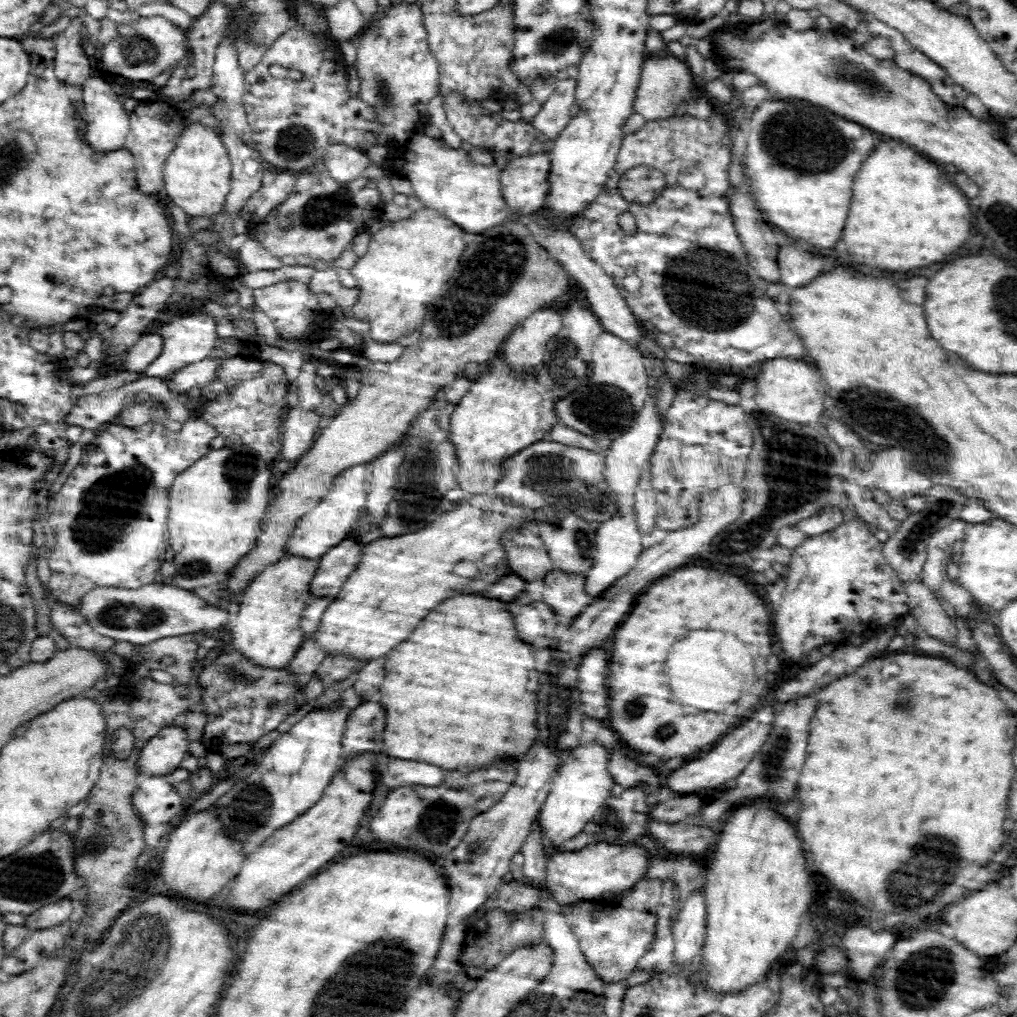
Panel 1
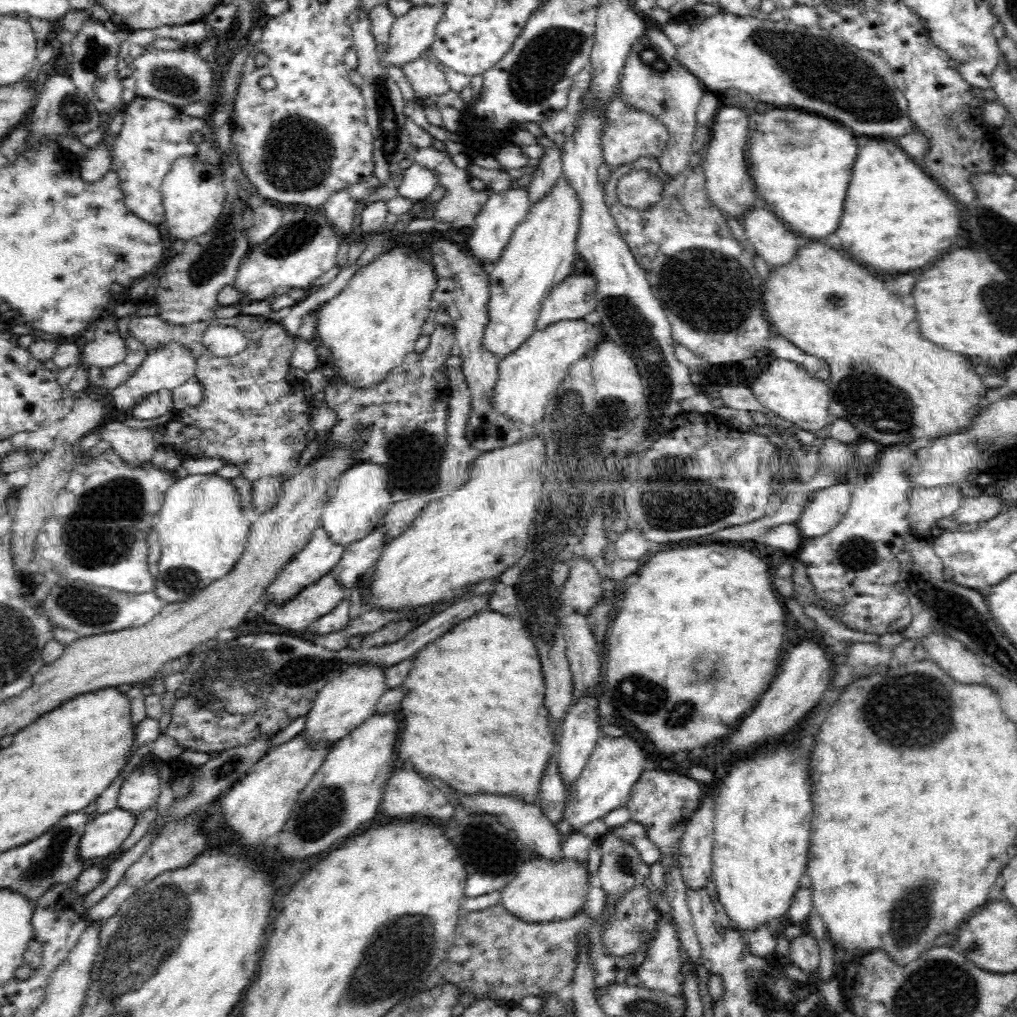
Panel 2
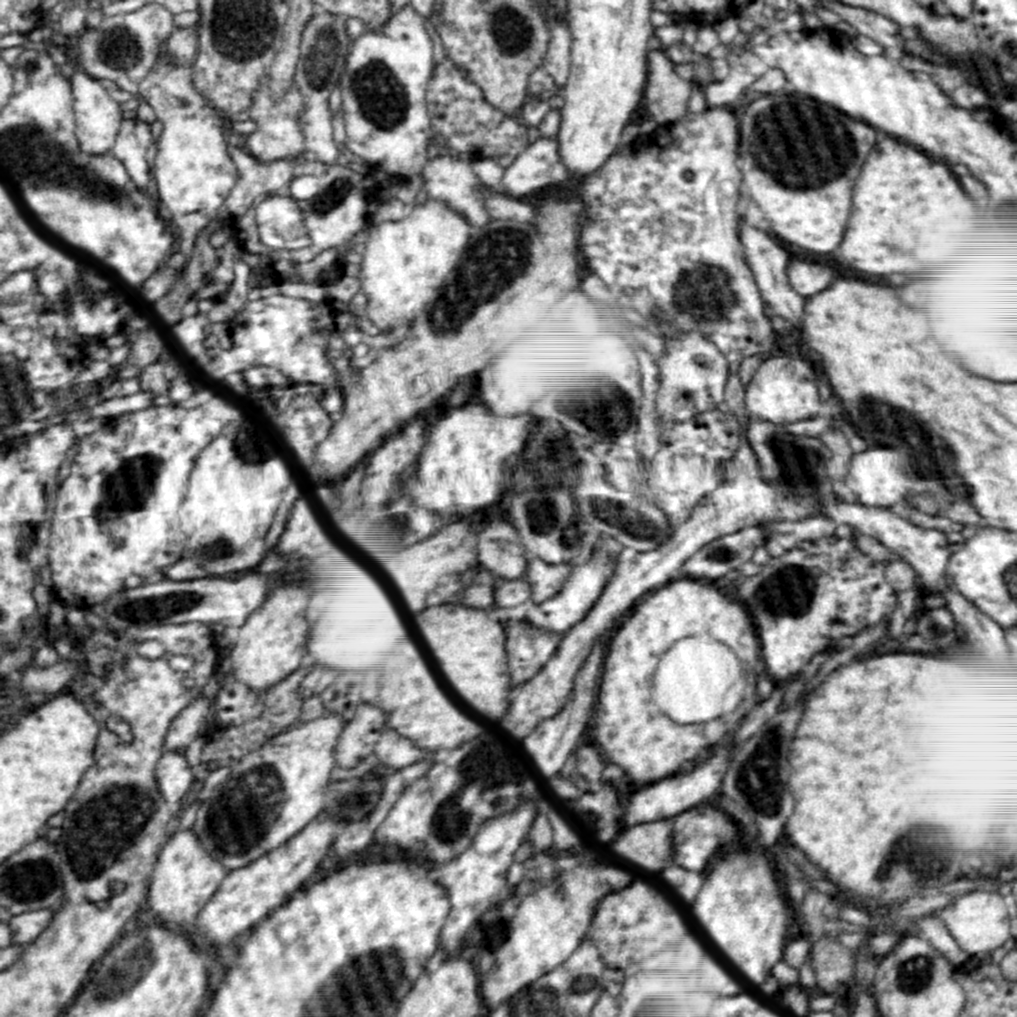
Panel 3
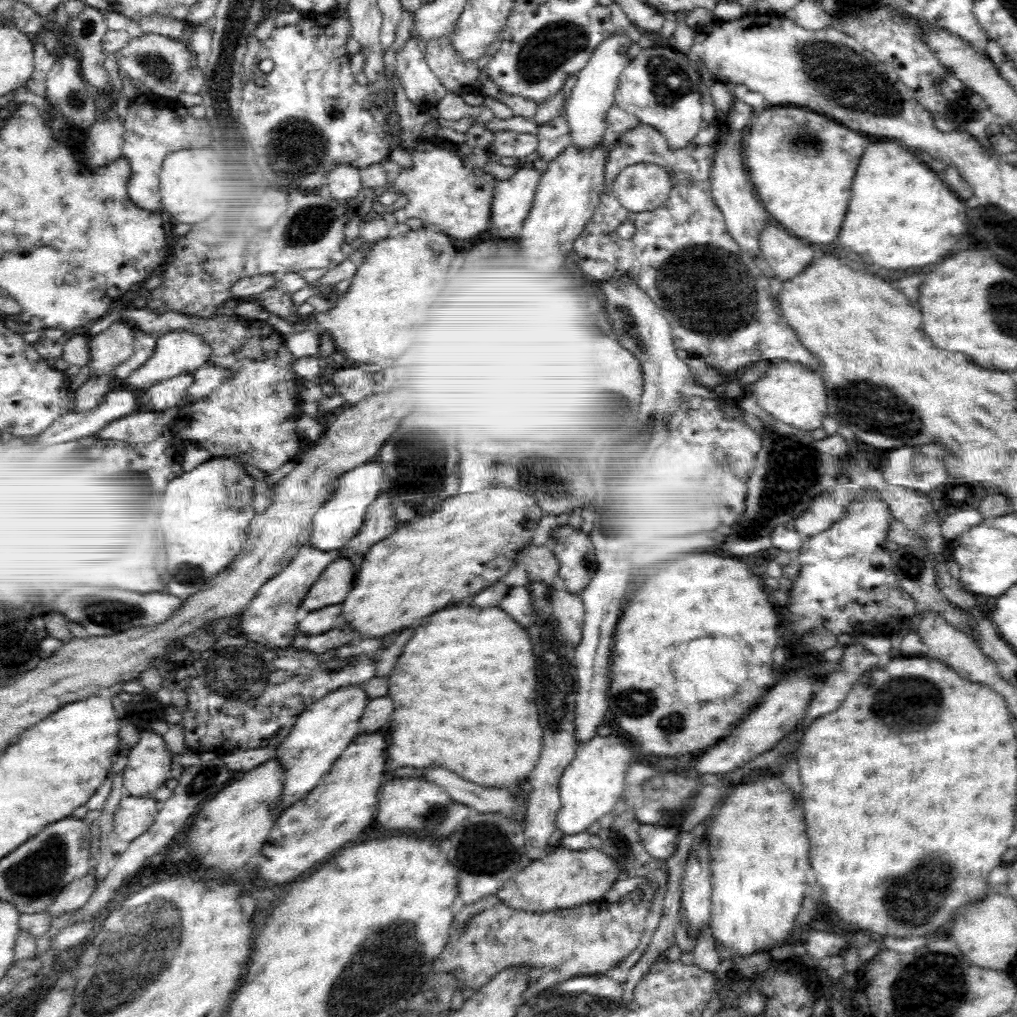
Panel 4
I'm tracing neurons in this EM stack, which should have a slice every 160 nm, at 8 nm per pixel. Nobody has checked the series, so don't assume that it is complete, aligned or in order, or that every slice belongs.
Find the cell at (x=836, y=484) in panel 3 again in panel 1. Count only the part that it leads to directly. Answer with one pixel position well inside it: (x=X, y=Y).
(x=861, y=499)

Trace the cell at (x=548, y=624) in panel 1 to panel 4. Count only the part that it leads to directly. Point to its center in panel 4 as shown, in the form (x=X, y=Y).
(x=517, y=603)

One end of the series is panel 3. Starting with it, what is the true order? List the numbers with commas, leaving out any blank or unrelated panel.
3, 1, 4, 2

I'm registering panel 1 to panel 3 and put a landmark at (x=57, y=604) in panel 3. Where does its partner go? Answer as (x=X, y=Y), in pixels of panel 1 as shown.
(x=52, y=608)

